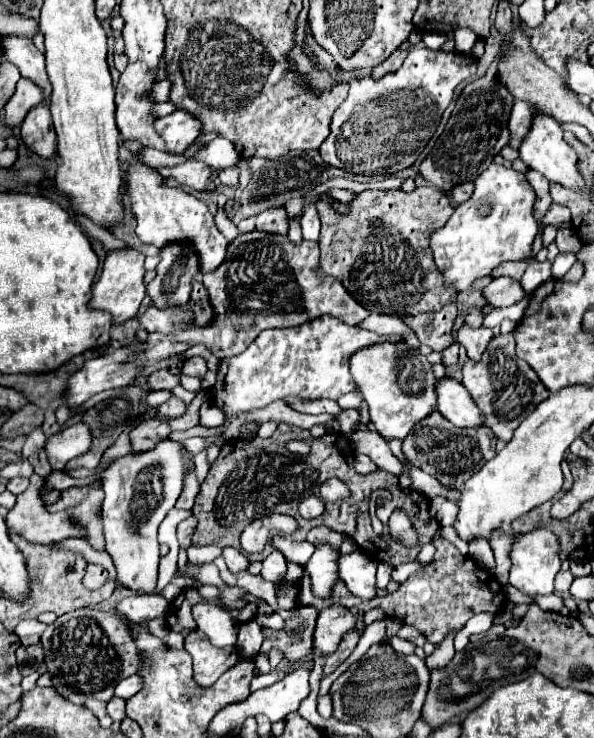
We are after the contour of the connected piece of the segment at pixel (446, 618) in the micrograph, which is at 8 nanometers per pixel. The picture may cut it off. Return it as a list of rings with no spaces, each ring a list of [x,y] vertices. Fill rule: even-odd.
[[[440,529],[433,537],[432,543],[436,548],[432,562],[422,572],[412,574],[390,596],[382,596],[382,598],[374,596],[370,600],[354,598],[354,594],[350,594],[346,590],[346,586],[342,586],[342,582],[336,582],[338,586],[334,586],[332,598],[322,599],[315,597],[312,594],[310,577],[305,566],[303,566],[303,583],[301,583],[300,587],[299,602],[302,605],[315,607],[318,612],[334,604],[344,606],[344,608],[358,608],[362,614],[372,610],[372,608],[376,608],[376,606],[382,606],[386,616],[400,618],[404,624],[414,626],[432,644],[440,644],[450,632],[458,632],[460,628],[464,628],[464,624],[474,614],[480,614],[480,612],[498,614],[498,612],[504,610],[506,592],[504,592],[500,582],[496,584],[492,574],[482,570],[472,558],[462,555],[455,546],[441,536]]]

